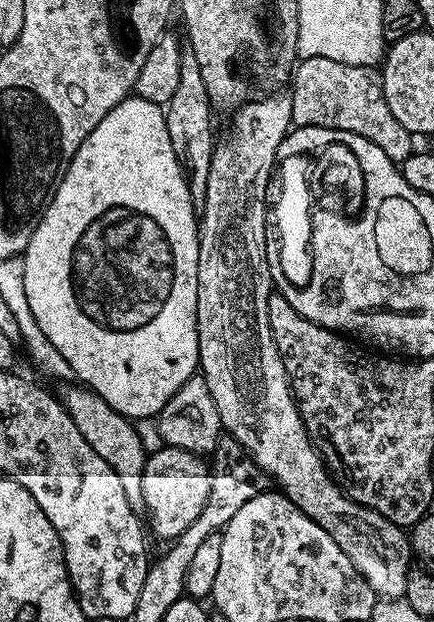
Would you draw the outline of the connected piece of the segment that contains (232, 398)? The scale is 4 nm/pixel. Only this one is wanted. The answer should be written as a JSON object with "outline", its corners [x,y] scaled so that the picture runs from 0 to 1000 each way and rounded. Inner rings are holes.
{"outline":[[[652,150],[652,153],[634,153],[627,159],[597,159],[571,162],[530,186],[532,199],[523,204],[523,212],[502,219],[495,232],[495,244],[491,246],[491,259],[482,265],[482,304],[472,317],[472,336],[463,341],[463,357],[459,362],[459,424],[454,426],[454,542],[459,543],[459,588],[456,595],[468,605],[468,611],[482,619],[482,632],[491,638],[491,651],[500,651],[500,664],[509,670],[509,683],[514,693],[530,704],[551,711],[553,720],[606,756],[627,772],[634,770],[645,777],[650,794],[675,805],[675,812],[684,812],[684,818],[694,818],[721,838],[730,838],[730,844],[740,844],[740,850],[749,850],[749,857],[758,857],[758,863],[767,863],[767,870],[776,870],[776,876],[786,876],[786,883],[804,895],[804,902],[813,902],[813,908],[823,915],[823,921],[832,921],[832,928],[841,928],[846,939],[864,950],[866,958],[880,960],[885,965],[926,965],[938,955],[938,926],[952,916],[952,887],[947,883],[947,870],[940,855],[912,844],[906,838],[896,838],[887,831],[878,831],[878,825],[869,825],[848,815],[834,815],[827,809],[818,809],[800,797],[788,781],[779,783],[767,772],[753,765],[758,759],[756,746],[747,744],[742,732],[726,722],[724,712],[707,699],[707,688],[698,678],[698,670],[689,664],[689,651],[680,645],[677,635],[671,633],[671,614],[661,609],[661,595],[647,580],[647,568],[638,561],[638,555],[629,548],[629,535],[620,529],[620,503],[615,492],[620,490],[620,477],[629,471],[629,457],[624,453],[627,424],[615,424],[615,368],[620,375],[620,314],[615,320],[615,293],[627,293],[629,277],[638,268],[643,256],[643,235],[647,227],[659,220],[661,212],[673,209],[671,196],[671,154]]]}

